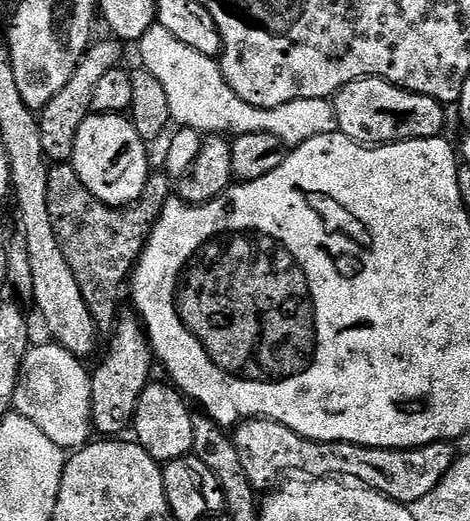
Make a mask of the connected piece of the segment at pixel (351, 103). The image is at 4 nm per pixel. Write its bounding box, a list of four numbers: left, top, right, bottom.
[332,79,442,145]

